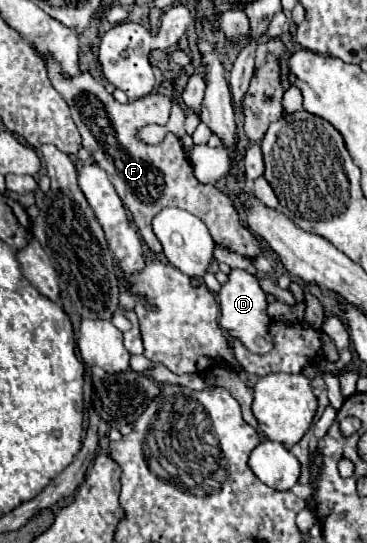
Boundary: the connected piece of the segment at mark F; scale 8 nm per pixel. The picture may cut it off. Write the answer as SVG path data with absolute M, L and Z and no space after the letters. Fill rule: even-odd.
M46 56L46 66L52 86L68 102L72 110L72 118L82 136L82 146L92 154L96 164L108 172L124 208L132 214L132 220L138 226L138 232L150 250L154 250L156 254L162 252L162 246L152 232L152 218L162 208L176 206L198 216L208 226L216 244L246 258L254 258L260 254L258 240L248 228L240 224L240 216L230 198L224 196L218 188L210 184L200 184L194 178L192 166L182 150L180 140L174 134L166 134L164 142L158 146L142 144L136 138L138 126L144 124L164 126L168 122L172 102L164 94L148 94L142 100L120 104L104 90L100 82L96 82L90 76L90 72L68 76L64 74L62 66L58 66L58 62L54 62L54 58L50 56Z

